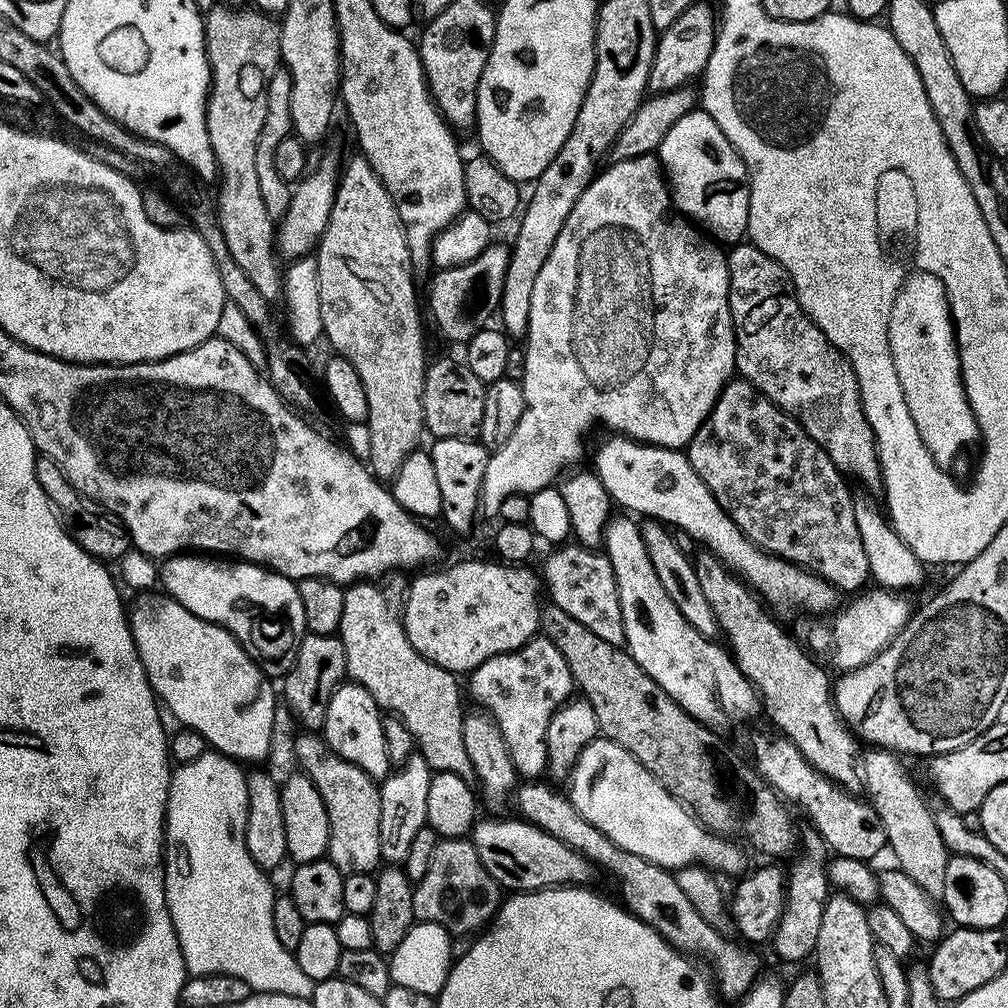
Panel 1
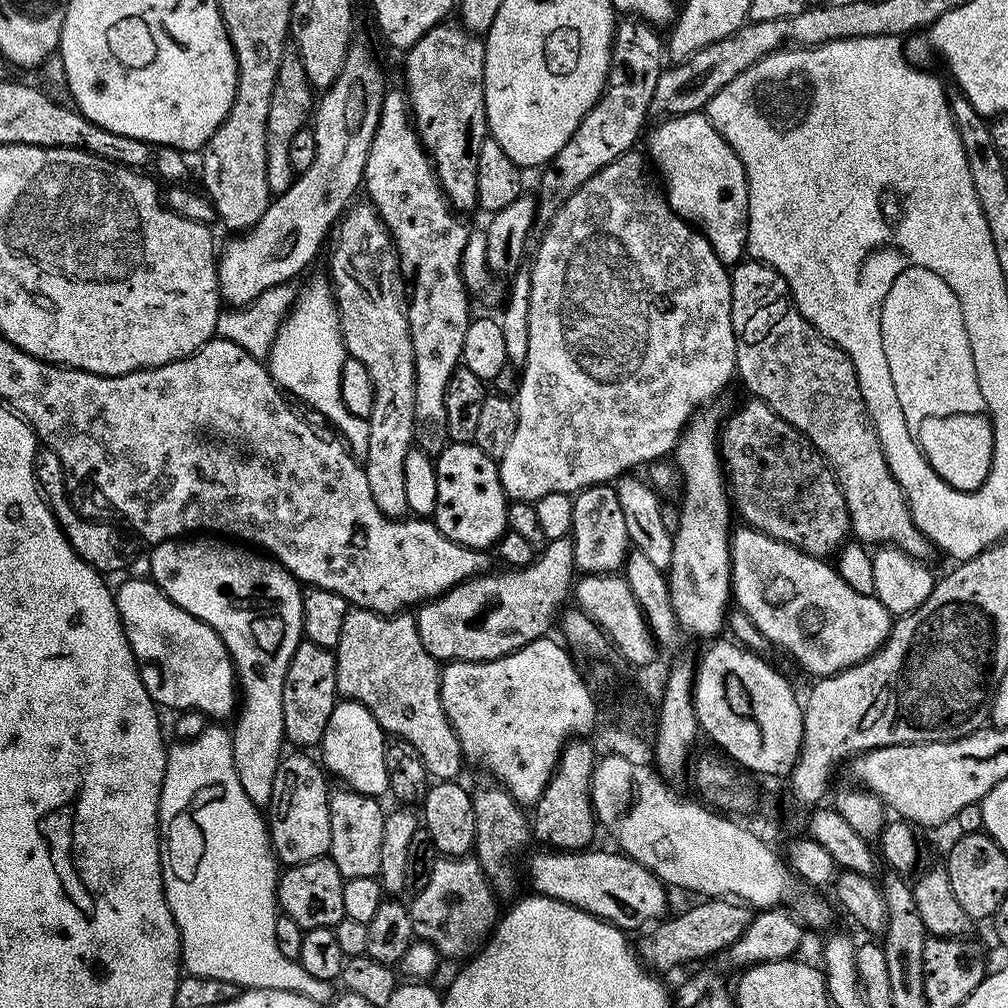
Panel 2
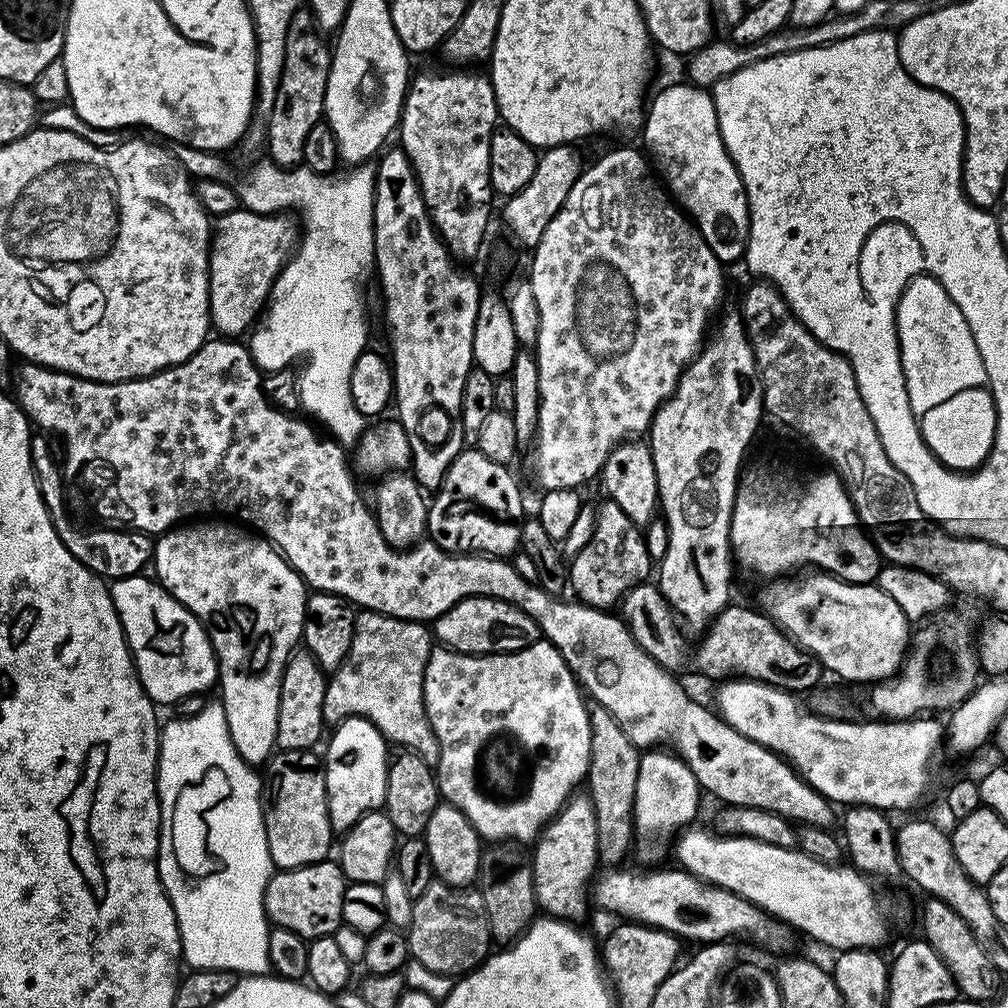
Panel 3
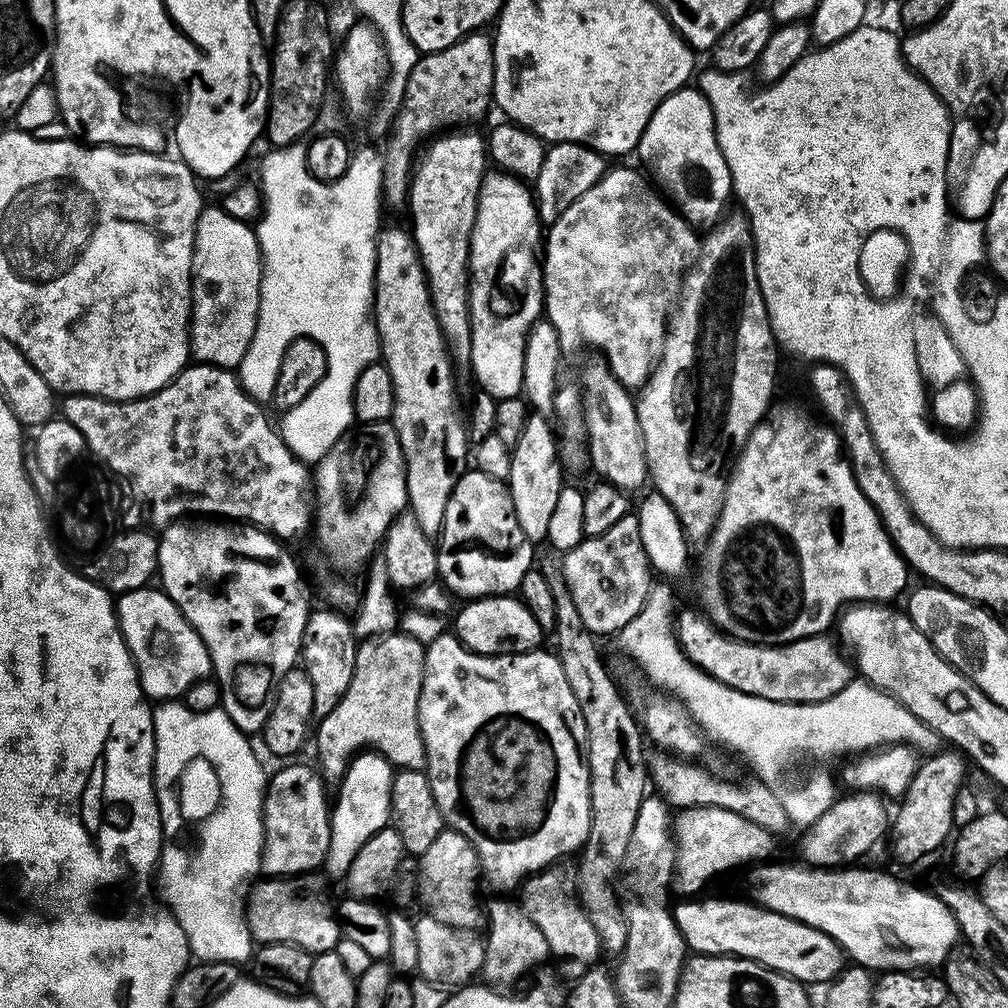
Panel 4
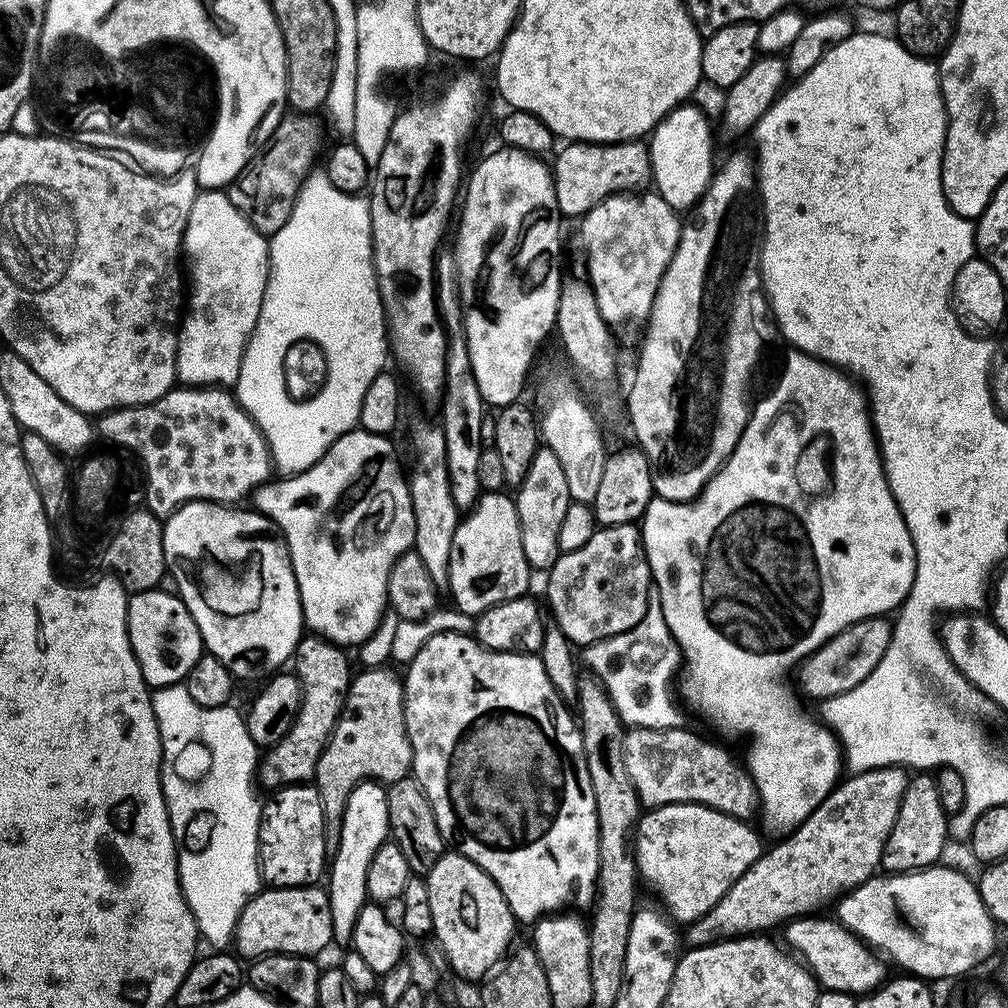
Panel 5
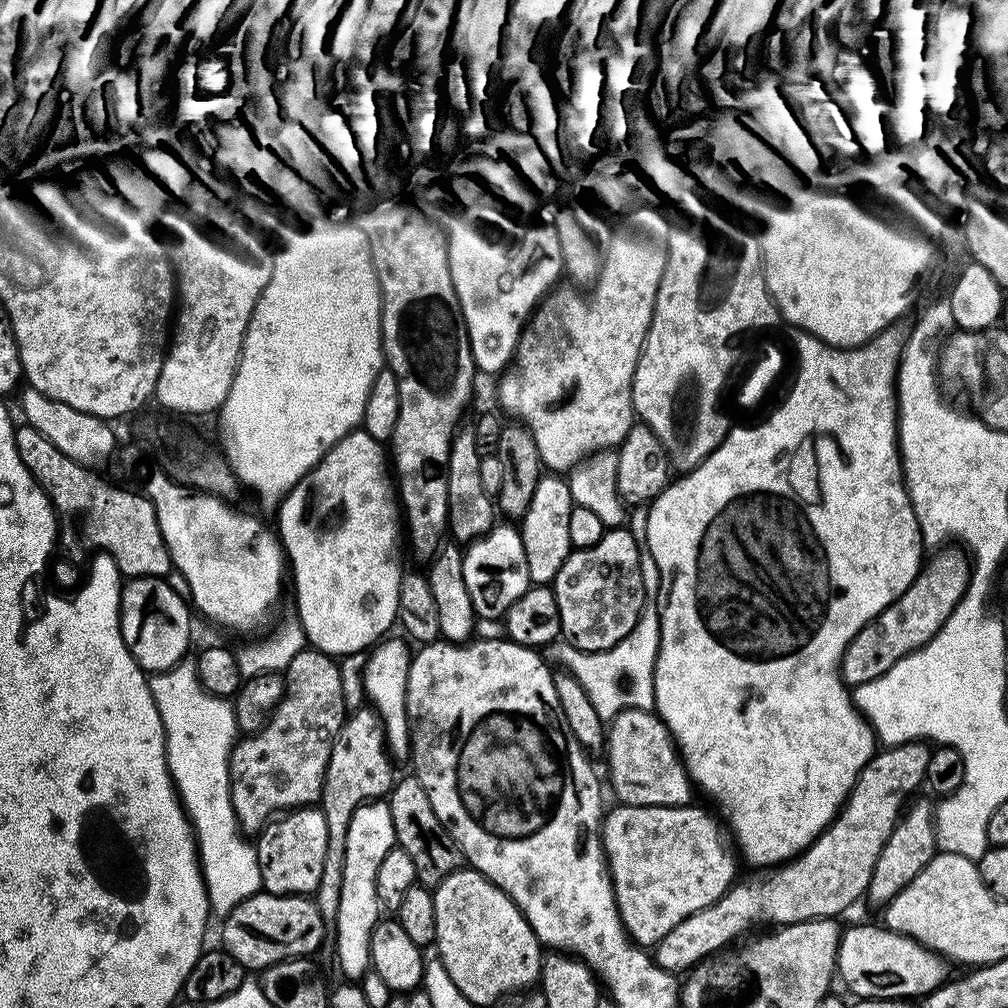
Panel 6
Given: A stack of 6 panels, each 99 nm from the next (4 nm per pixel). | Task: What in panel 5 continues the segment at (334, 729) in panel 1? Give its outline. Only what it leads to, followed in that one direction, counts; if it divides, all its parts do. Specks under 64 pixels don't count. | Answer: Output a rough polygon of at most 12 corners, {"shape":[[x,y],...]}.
{"shape":[[385,785],[350,794],[326,891],[347,941],[368,900],[366,870],[389,839]]}

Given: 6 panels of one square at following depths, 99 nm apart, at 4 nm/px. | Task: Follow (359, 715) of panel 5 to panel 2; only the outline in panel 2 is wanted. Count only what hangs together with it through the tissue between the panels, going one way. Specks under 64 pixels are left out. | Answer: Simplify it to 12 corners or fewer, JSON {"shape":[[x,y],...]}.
{"shape":[[353,607],[337,693],[455,781],[464,751],[416,624]]}

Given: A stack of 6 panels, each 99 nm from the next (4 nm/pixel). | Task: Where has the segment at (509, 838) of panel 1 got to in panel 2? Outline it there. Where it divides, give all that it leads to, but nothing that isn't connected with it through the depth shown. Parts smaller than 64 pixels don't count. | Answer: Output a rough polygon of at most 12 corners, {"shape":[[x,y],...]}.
{"shape":[[540,851],[526,880],[621,930],[665,915],[665,885],[619,851]]}

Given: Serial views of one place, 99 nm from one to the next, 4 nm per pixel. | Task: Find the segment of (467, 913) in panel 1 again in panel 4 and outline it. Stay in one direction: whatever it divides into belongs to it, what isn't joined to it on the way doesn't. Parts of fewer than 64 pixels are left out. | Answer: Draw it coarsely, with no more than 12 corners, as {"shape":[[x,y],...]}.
{"shape":[[424,916],[415,971],[447,990],[480,976],[481,933]]}

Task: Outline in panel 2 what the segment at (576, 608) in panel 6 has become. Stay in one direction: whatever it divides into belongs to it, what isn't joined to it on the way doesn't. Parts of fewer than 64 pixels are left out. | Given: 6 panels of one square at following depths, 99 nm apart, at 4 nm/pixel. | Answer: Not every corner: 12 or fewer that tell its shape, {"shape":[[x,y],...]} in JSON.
{"shape":[[611,483],[575,493],[575,567],[616,574],[630,551]]}

